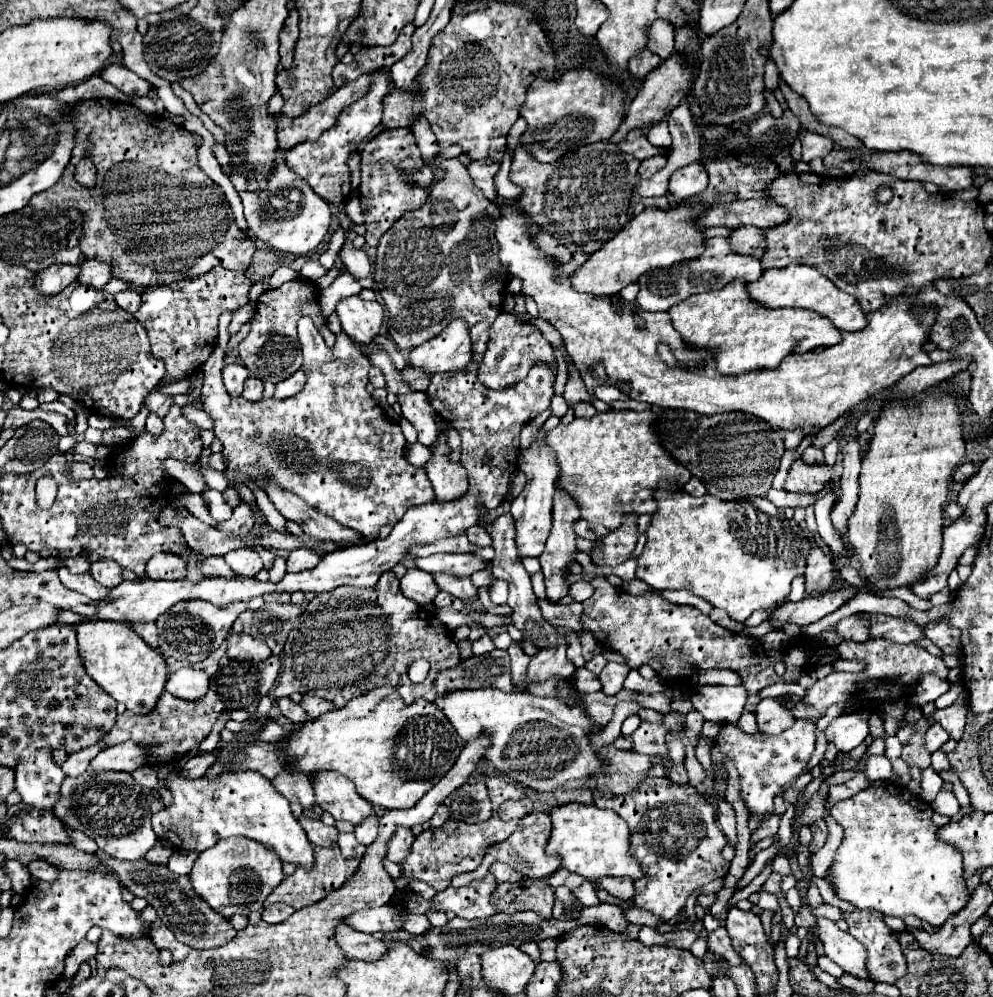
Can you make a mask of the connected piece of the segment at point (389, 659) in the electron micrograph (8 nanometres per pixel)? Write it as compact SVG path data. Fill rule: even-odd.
M388 571L372 589L356 589L354 593L316 595L298 619L298 625L288 633L282 659L284 669L274 689L274 695L292 695L298 691L302 695L318 695L330 699L336 707L344 707L352 697L364 695L366 691L382 685L396 687L404 703L414 703L416 699L434 701L436 691L432 689L432 681L436 677L436 671L458 665L460 649L452 641L452 635L446 629L446 625L436 617L436 613L430 613L412 603L408 597L404 597L404 593L400 591L400 579L392 571ZM416 659L426 659L430 663L430 675L424 683L412 683L408 679L408 667Z

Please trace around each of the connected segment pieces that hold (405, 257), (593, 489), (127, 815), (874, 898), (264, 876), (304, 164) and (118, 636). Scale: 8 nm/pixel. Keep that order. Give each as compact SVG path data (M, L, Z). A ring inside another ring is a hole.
M416 119L410 127L416 137L416 145L422 151L424 161L430 161L434 167L444 167L446 177L432 187L428 193L426 203L418 211L410 211L398 219L392 229L388 229L378 247L376 247L376 261L374 261L374 283L382 291L384 307L388 311L388 329L390 337L398 345L398 349L414 349L420 343L440 335L454 319L464 319L468 327L474 327L480 321L494 321L496 315L502 311L506 287L512 275L508 269L496 259L498 243L494 237L496 219L500 219L500 209L496 203L488 201L478 187L474 187L466 167L458 159L438 159L436 153L440 151L434 133L426 119ZM500 273L498 279L490 279L492 275Z
M606 411L596 413L592 419L574 419L572 423L556 425L552 431L548 431L546 441L548 447L556 455L558 463L558 485L562 491L572 495L580 507L580 515L594 523L604 525L608 529L620 527L620 519L624 513L648 513L652 515L658 509L658 503L654 499L654 491L668 489L678 491L684 489L688 479L692 477L688 469L684 469L680 463L672 461L666 451L660 447L658 437L652 431L652 423L658 419L654 411Z
M84 771L84 775L66 777L60 793L54 815L66 827L84 831L92 837L102 853L120 861L138 861L156 845L158 837L150 825L152 813L146 801L146 791L132 779L130 773Z
M884 783L882 787L868 787L850 799L838 801L830 815L844 829L842 843L826 875L836 897L858 909L880 911L882 915L916 915L932 927L944 925L950 915L964 909L970 895L962 879L962 855L952 845L936 841L938 827L930 821L932 807L920 797L914 797L908 789L894 783Z
M246 837L222 839L208 851L200 853L188 877L196 895L200 895L200 899L204 899L214 911L224 917L260 911L266 897L284 879L280 857L274 851L266 849L262 843Z
M376 73L372 79L372 87L368 91L368 95L364 95L364 99L358 99L356 103L352 103L350 107L346 107L340 117L338 123L324 131L320 135L320 139L316 141L308 141L308 143L298 143L296 147L292 147L292 151L286 151L286 165L300 175L314 191L316 195L320 195L322 199L326 199L330 205L334 207L342 207L346 205L352 187L350 187L350 169L348 169L348 157L358 149L360 141L364 141L380 123L382 119L382 97L390 91L388 87L388 75L384 73Z
M88 621L74 629L86 673L118 703L124 703L128 711L136 715L148 715L154 711L156 699L160 699L168 679L166 661L162 655L152 649L128 623Z

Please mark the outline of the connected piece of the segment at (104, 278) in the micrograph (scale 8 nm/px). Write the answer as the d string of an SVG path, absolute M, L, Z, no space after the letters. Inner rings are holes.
M86 261L86 263L78 263L78 267L80 267L80 277L76 279L78 283L84 283L84 285L100 289L104 283L108 283L112 279L108 263Z

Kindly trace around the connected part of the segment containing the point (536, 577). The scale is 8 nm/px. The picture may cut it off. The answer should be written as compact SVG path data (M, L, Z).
M539 571L531 576L533 591L535 595L540 599L546 599L544 575L542 571Z

